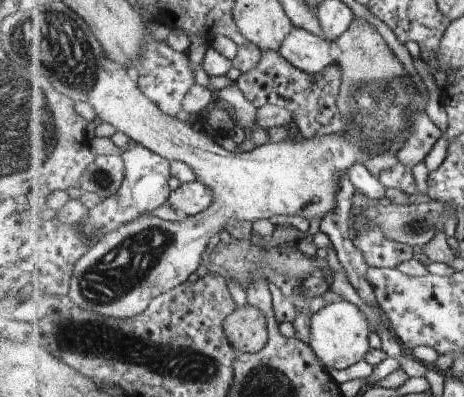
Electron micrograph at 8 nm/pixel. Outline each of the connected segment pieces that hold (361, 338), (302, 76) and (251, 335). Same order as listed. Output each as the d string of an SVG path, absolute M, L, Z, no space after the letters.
M341 300L327 305L312 316L310 345L325 366L343 370L366 358L372 349L369 346L369 334L372 333L373 326L363 310L351 301Z
M265 51L263 60L260 60L253 70L241 73L235 82L255 108L261 108L265 104L275 104L279 105L279 108L291 110L303 138L313 139L331 135L341 129L345 131L348 126L341 112L337 112L341 72L337 70L335 64L323 72L311 75L310 72L303 72L303 69L291 64L291 61L280 52Z
M251 303L237 307L224 324L230 343L239 353L258 353L266 347L270 334L266 316Z

